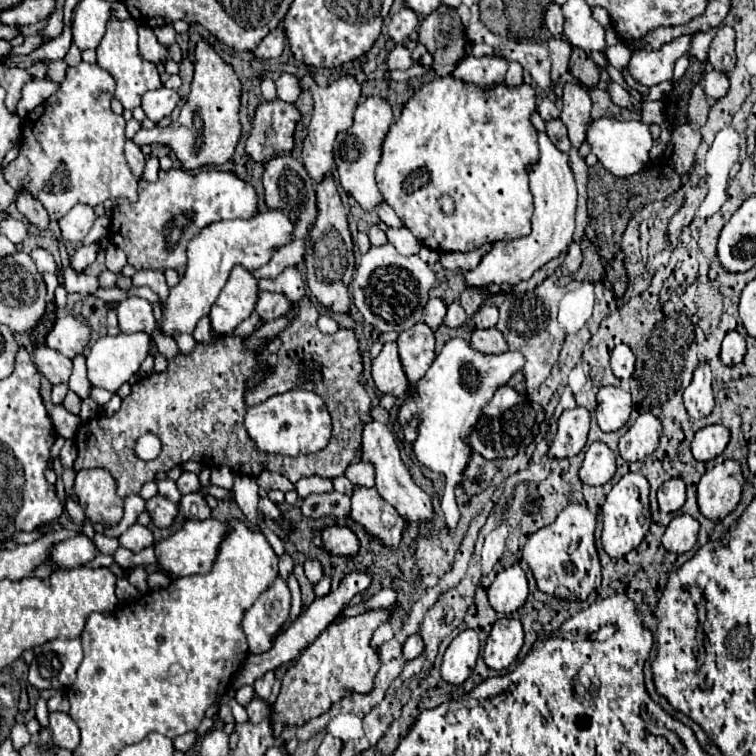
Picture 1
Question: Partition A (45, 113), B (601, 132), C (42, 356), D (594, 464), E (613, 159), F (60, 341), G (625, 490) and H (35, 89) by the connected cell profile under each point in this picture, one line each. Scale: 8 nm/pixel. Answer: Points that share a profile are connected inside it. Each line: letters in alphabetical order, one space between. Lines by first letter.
A
B E
C
D
F
G
H

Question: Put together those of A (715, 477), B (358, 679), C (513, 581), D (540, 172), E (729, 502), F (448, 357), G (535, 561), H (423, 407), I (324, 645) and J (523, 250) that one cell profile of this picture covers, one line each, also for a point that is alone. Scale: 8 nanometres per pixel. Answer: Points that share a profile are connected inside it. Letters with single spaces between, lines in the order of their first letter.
A E
B I
C
D J
F H
G

